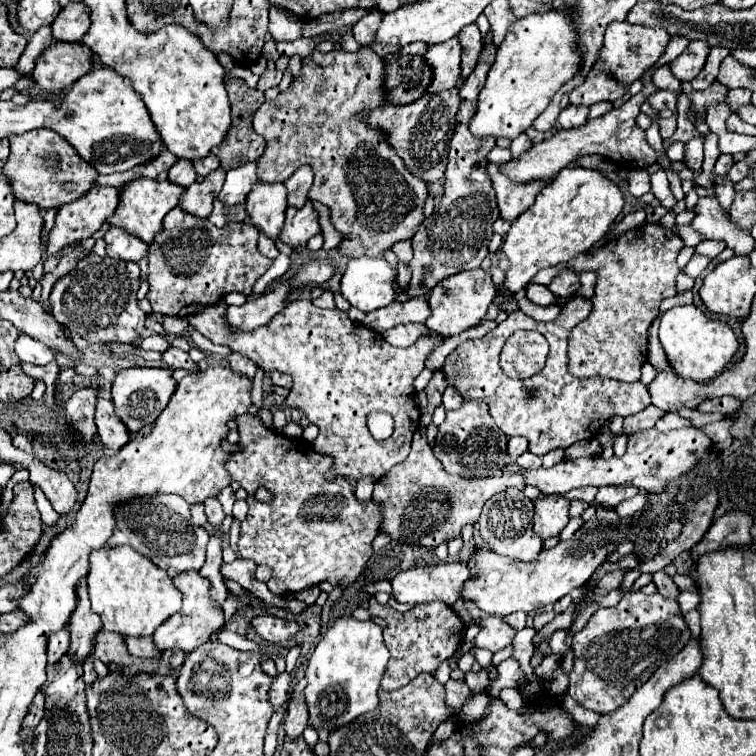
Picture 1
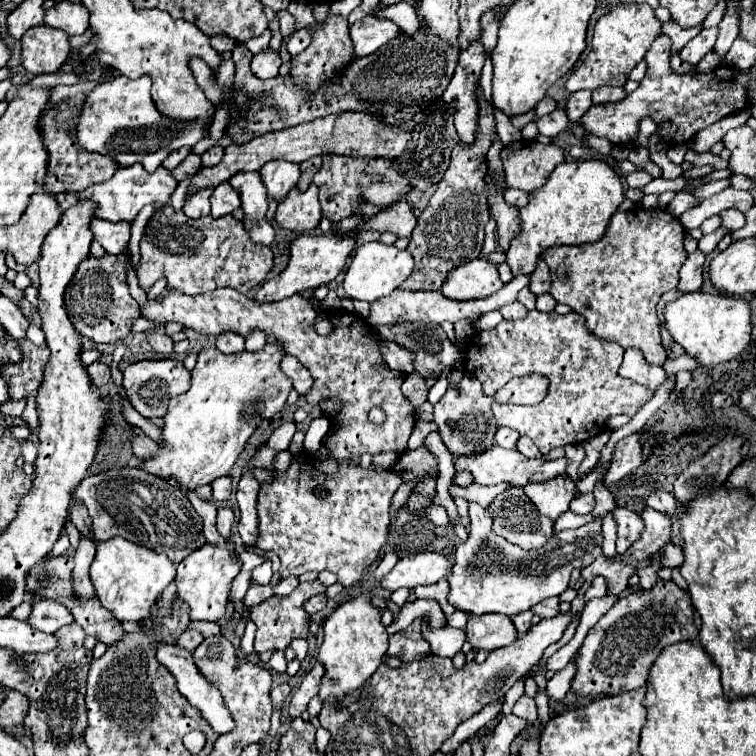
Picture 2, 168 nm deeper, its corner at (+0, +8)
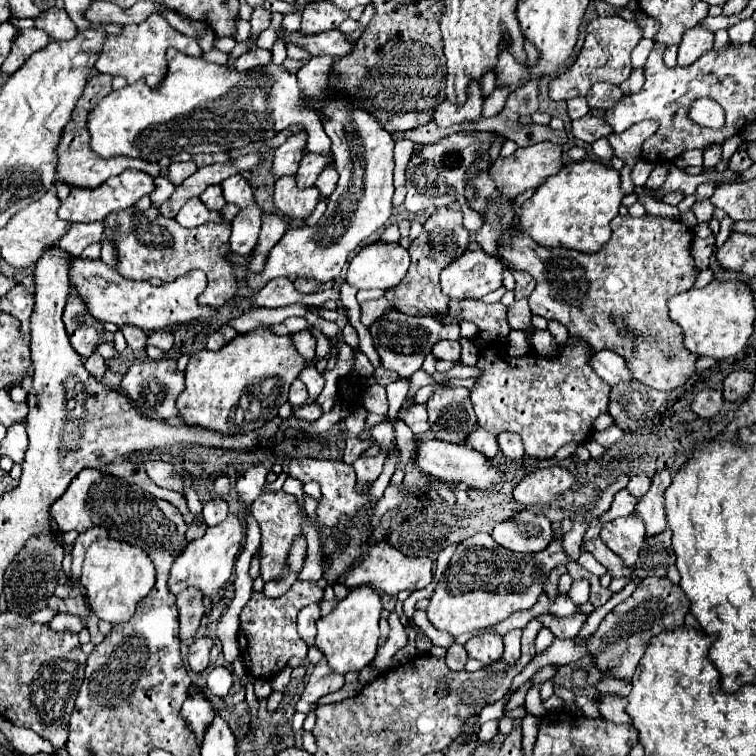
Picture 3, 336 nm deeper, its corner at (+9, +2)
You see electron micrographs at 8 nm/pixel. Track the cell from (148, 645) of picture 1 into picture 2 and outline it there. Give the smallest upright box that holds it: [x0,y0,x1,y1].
[156,643,234,733]

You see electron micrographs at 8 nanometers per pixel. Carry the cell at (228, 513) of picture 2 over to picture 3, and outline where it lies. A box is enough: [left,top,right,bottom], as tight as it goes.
[203,497,227,525]

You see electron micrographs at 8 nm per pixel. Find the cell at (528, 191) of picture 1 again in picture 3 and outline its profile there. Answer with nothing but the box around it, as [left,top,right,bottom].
[491,141,563,197]

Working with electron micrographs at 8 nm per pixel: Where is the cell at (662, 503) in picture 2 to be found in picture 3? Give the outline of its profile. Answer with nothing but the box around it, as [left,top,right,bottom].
[627,475,651,499]

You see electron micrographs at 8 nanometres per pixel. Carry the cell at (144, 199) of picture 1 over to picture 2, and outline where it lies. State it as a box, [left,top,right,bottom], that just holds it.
[78,165,176,223]

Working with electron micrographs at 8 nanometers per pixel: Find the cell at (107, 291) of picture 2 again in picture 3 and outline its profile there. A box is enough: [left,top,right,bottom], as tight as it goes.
[63,293,107,357]

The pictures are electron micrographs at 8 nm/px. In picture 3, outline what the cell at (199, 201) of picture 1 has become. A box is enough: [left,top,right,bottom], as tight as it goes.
[175,197,223,227]

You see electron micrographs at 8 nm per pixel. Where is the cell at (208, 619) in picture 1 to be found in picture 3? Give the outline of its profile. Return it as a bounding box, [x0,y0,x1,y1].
[167,513,245,597]

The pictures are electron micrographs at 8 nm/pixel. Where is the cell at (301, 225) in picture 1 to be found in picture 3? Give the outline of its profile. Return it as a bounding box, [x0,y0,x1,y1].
[275,177,321,221]

